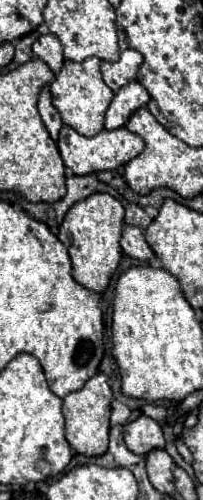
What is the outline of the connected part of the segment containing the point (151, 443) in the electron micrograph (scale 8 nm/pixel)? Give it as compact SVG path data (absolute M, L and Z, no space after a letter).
M141 415L139 419L127 423L123 427L123 435L127 449L137 455L147 455L153 449L165 449L161 425L147 415Z

